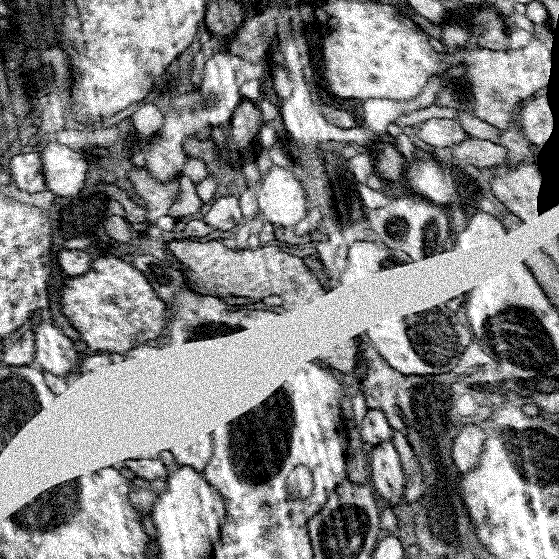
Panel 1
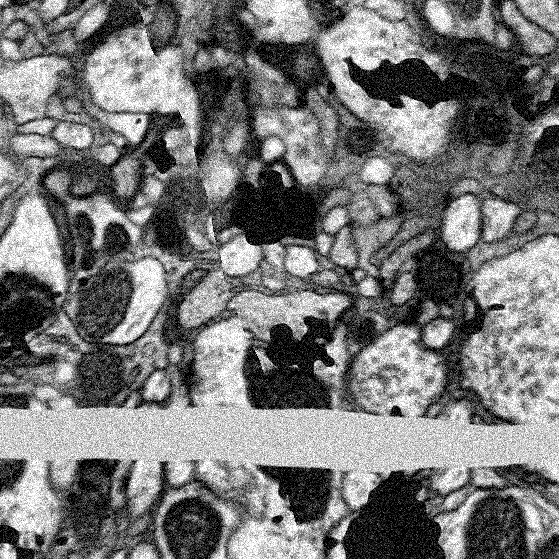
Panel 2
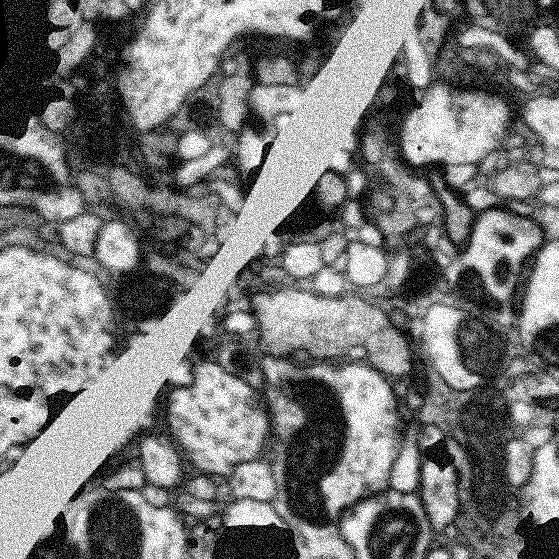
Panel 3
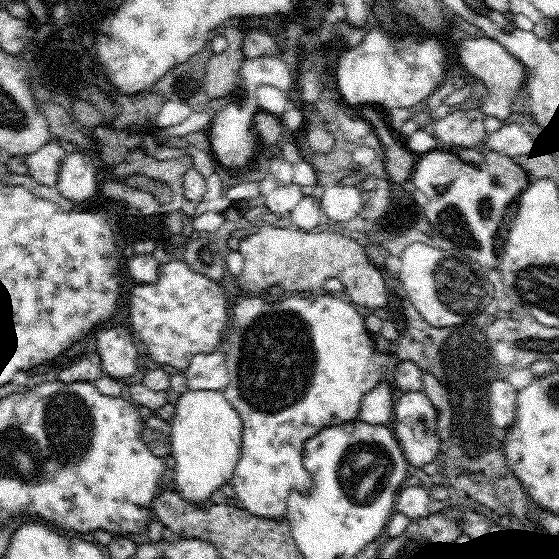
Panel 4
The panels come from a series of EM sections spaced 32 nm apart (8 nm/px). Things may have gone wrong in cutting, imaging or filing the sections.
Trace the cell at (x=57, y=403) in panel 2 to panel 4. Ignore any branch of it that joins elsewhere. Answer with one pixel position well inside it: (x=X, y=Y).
(x=503, y=397)

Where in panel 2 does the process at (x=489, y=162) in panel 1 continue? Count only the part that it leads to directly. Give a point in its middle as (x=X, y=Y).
(x=34, y=146)

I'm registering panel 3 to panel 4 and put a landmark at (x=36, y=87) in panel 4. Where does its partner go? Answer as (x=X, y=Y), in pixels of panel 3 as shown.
(x=77, y=161)

